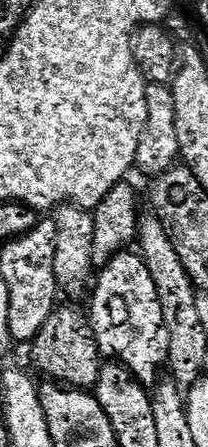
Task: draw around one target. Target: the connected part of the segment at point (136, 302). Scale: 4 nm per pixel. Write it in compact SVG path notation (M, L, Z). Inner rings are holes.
M124 250L116 254L104 268L104 273L117 273L117 289L105 289L105 291L117 291L117 299L91 299L91 309L93 309L93 323L91 330L93 337L97 341L97 349L106 360L116 361L121 366L127 368L129 372L141 384L153 385L158 382L157 374L163 371L169 358L169 327L164 324L162 306L159 305L159 296L155 289L155 283L148 265L143 257L135 251ZM105 311L113 311L109 315L109 320L105 323Z

